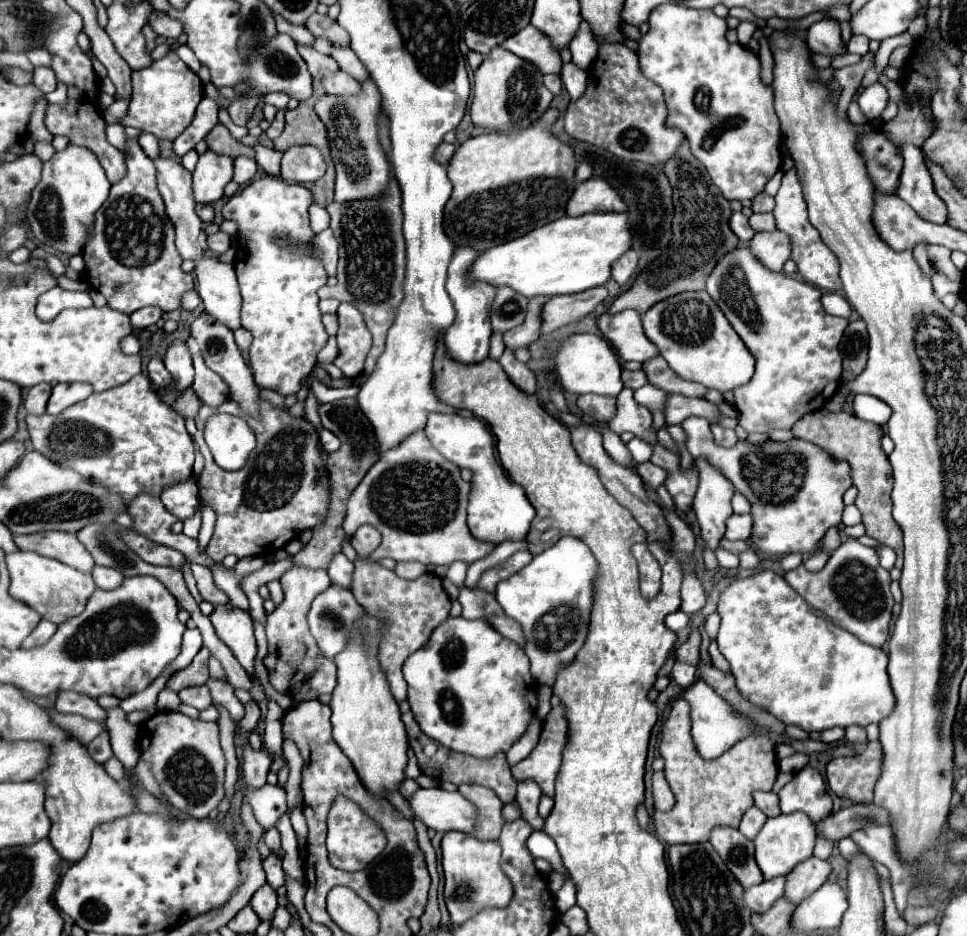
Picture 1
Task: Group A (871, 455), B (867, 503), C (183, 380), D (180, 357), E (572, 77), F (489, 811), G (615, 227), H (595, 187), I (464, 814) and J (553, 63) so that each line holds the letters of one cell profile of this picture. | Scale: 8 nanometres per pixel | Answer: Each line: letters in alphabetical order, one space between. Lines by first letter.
A B
C D
E
F
G
H
I
J

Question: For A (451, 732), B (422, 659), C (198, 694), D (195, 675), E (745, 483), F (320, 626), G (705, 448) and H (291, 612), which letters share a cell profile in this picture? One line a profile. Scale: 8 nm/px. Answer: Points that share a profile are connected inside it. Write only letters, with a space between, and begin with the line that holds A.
A B
C
D
E G
F
H

